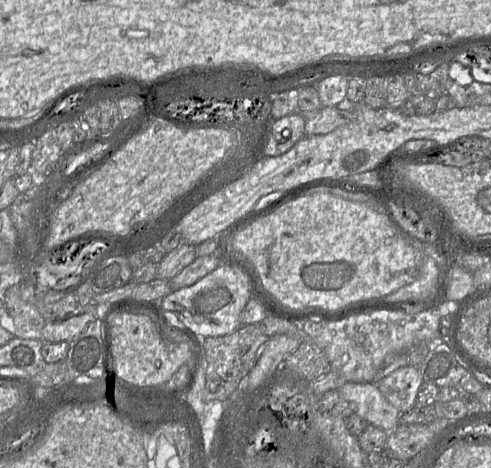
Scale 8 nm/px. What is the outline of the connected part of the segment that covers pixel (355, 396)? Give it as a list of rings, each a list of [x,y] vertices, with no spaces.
[[[347,382],[338,392],[342,399],[355,405],[355,413],[368,424],[386,432],[399,424],[400,412],[385,399],[377,384]]]

